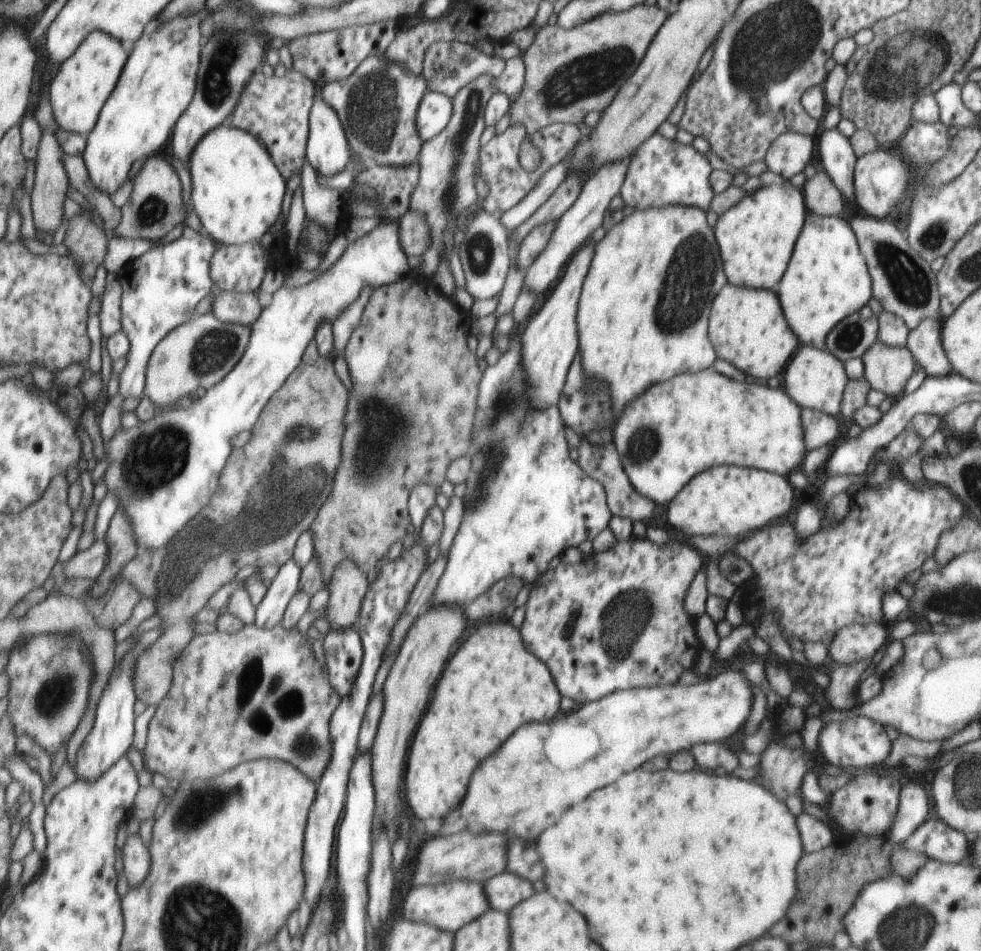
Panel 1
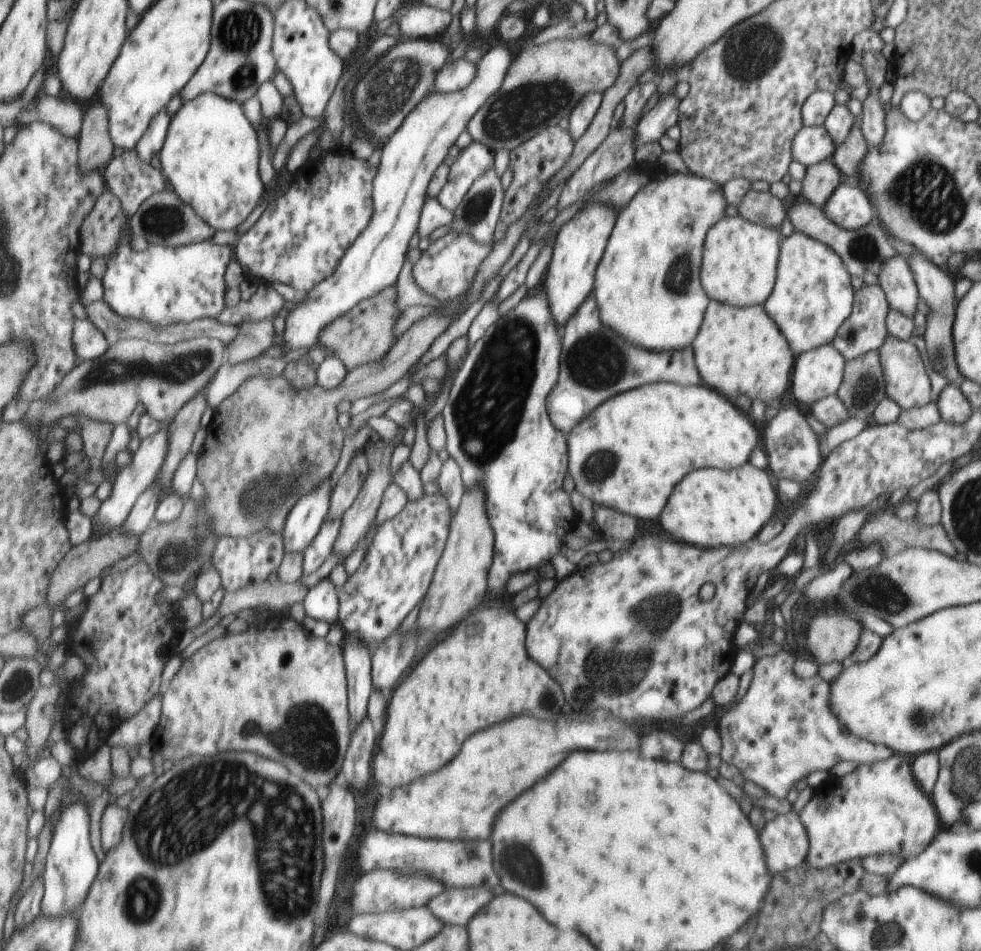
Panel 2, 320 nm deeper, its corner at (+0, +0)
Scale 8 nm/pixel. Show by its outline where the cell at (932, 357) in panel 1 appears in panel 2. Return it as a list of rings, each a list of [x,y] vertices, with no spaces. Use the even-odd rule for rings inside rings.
[[[897,255],[883,262],[877,274],[877,282],[884,290],[884,296],[888,297],[891,310],[899,312],[901,316],[913,318],[913,314],[917,312],[919,292],[906,258]]]

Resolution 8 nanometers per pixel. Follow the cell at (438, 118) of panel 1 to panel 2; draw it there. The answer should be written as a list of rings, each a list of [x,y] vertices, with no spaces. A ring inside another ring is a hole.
[[[462,58],[448,60],[447,63],[437,72],[435,84],[429,94],[449,94],[468,87],[476,77],[476,66]]]

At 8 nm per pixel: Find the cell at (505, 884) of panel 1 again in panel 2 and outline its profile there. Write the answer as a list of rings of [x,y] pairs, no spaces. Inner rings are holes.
[[[480,887],[445,889],[430,899],[424,908],[443,926],[465,927],[487,902],[492,900],[489,890]]]

